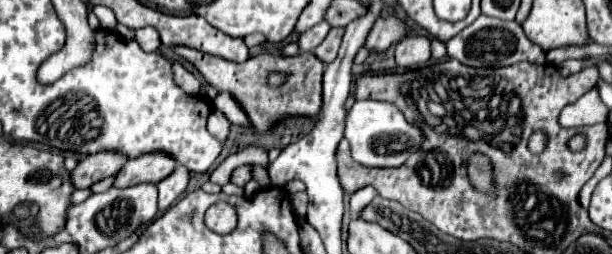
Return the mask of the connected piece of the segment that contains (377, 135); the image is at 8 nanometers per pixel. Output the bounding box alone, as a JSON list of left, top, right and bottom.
[345,101,423,167]

